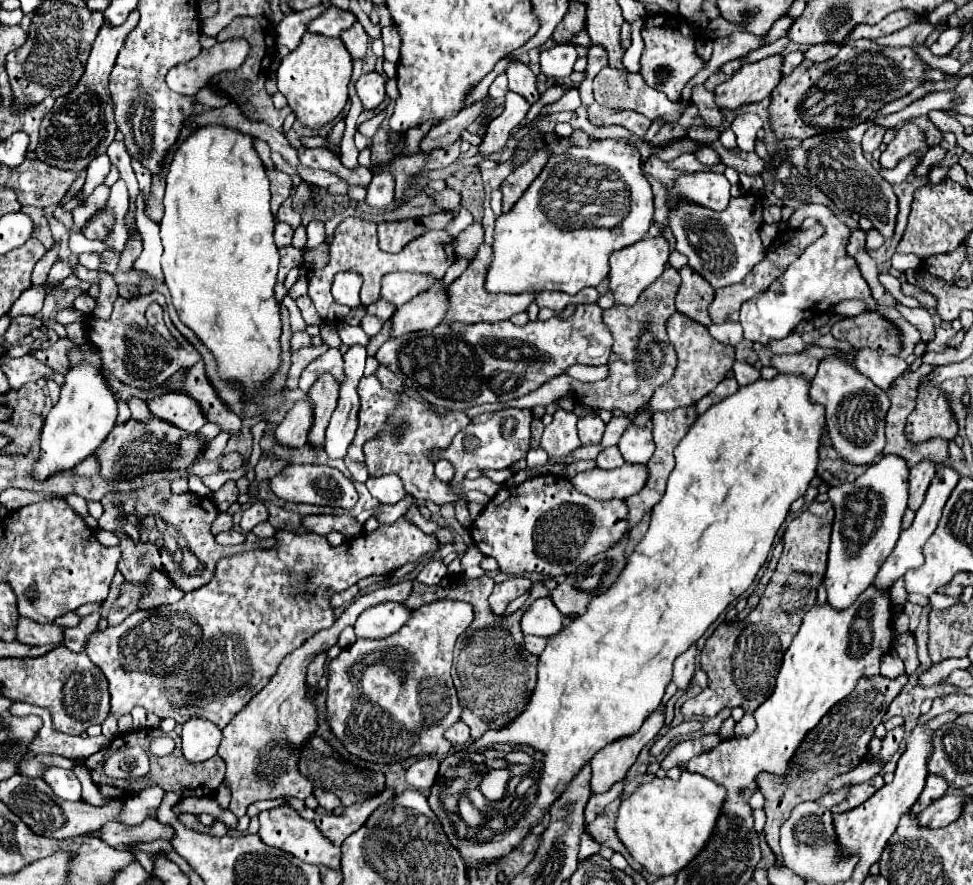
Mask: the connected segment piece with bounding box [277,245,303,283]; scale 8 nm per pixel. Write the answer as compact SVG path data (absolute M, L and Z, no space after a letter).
M289 245L289 247L281 247L279 253L281 253L281 265L279 265L277 281L283 283L283 281L285 281L285 275L289 273L289 269L301 265L301 261L303 261L303 251L299 251L299 249L295 249L295 247Z

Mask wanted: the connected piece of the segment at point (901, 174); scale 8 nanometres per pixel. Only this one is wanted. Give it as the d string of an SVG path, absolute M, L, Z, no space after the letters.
M909 155L909 157L901 159L901 163L899 163L895 169L883 169L883 167L881 167L881 177L887 179L891 185L901 183L901 181L905 181L905 177L911 173L911 169L915 169L915 165L917 165L917 159L915 159L913 155Z

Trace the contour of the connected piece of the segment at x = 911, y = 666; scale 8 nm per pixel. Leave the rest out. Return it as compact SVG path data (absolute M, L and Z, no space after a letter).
M911 631L903 633L897 637L897 643L895 643L895 651L899 653L901 661L905 663L905 673L907 675L913 675L919 667L919 659L917 659L917 647L915 647L915 637Z

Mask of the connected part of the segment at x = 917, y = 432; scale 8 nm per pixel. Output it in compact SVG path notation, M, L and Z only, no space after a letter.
M919 387L915 411L905 425L905 437L911 443L923 443L933 437L953 439L957 423L949 411L945 395L937 387Z

